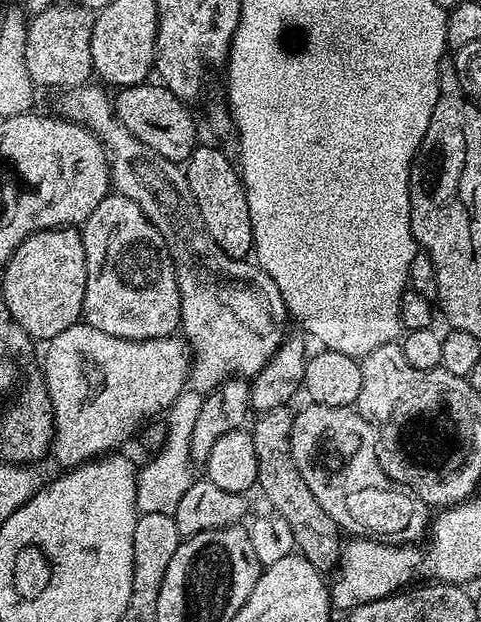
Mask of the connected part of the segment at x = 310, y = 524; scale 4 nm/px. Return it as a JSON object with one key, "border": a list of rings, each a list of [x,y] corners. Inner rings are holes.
{"border":[[[280,405],[266,413],[257,413],[251,425],[255,459],[257,460],[257,484],[263,496],[269,500],[268,507],[274,514],[287,521],[294,535],[296,552],[318,567],[330,567],[338,564],[343,548],[343,533],[337,524],[319,507],[319,499],[311,495],[311,487],[303,483],[299,467],[291,455],[291,427],[295,413],[289,405]],[[257,419],[257,422],[255,422]]]}

